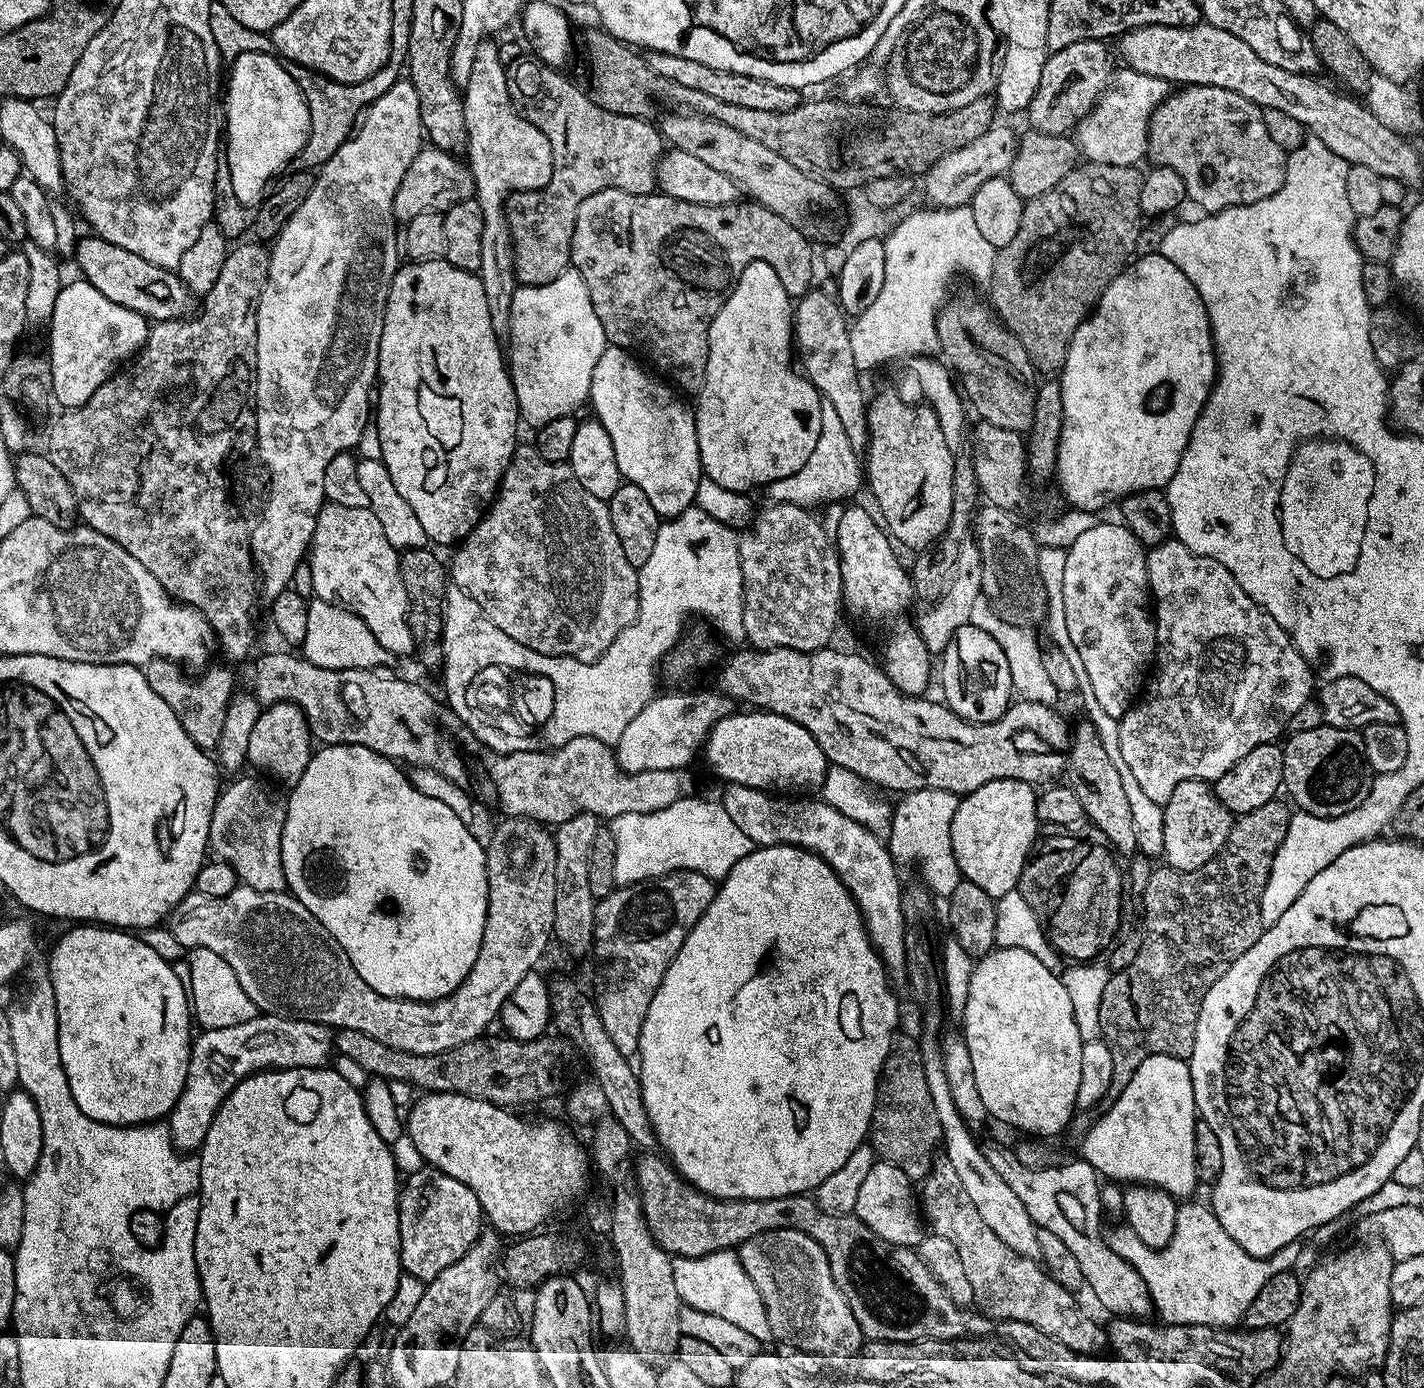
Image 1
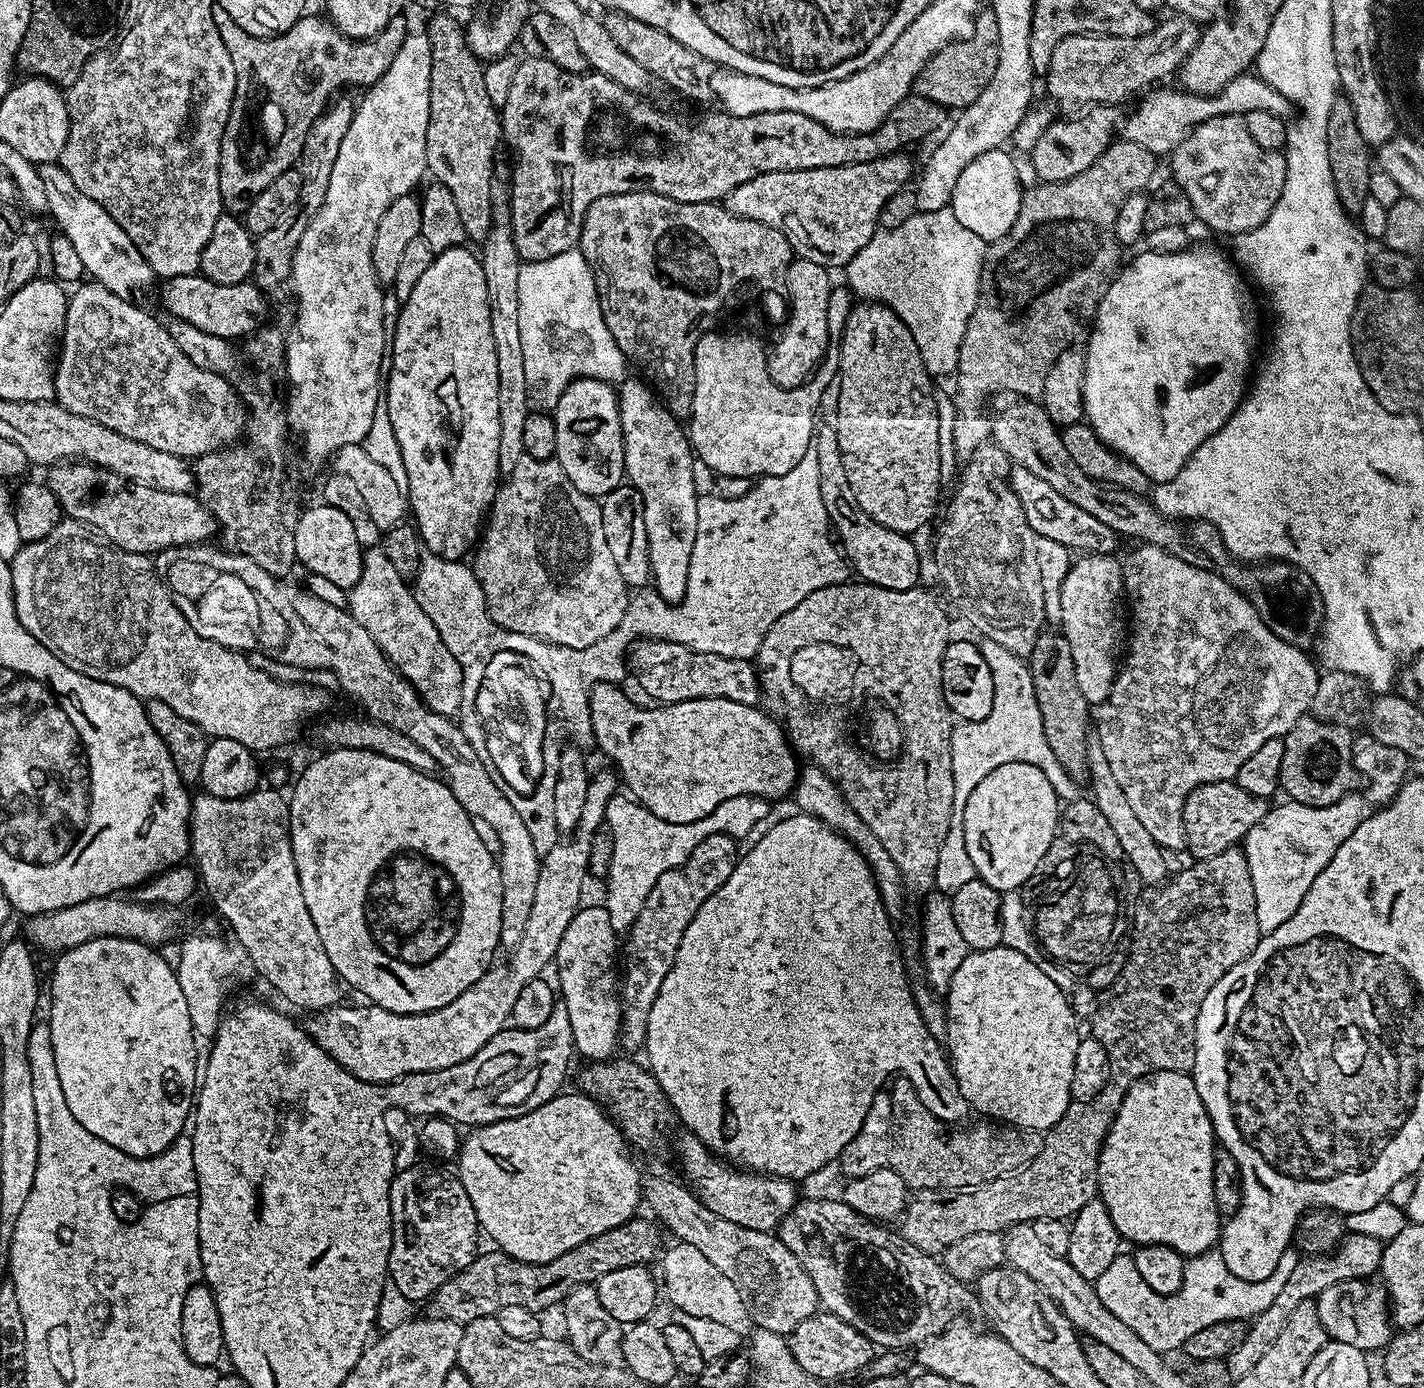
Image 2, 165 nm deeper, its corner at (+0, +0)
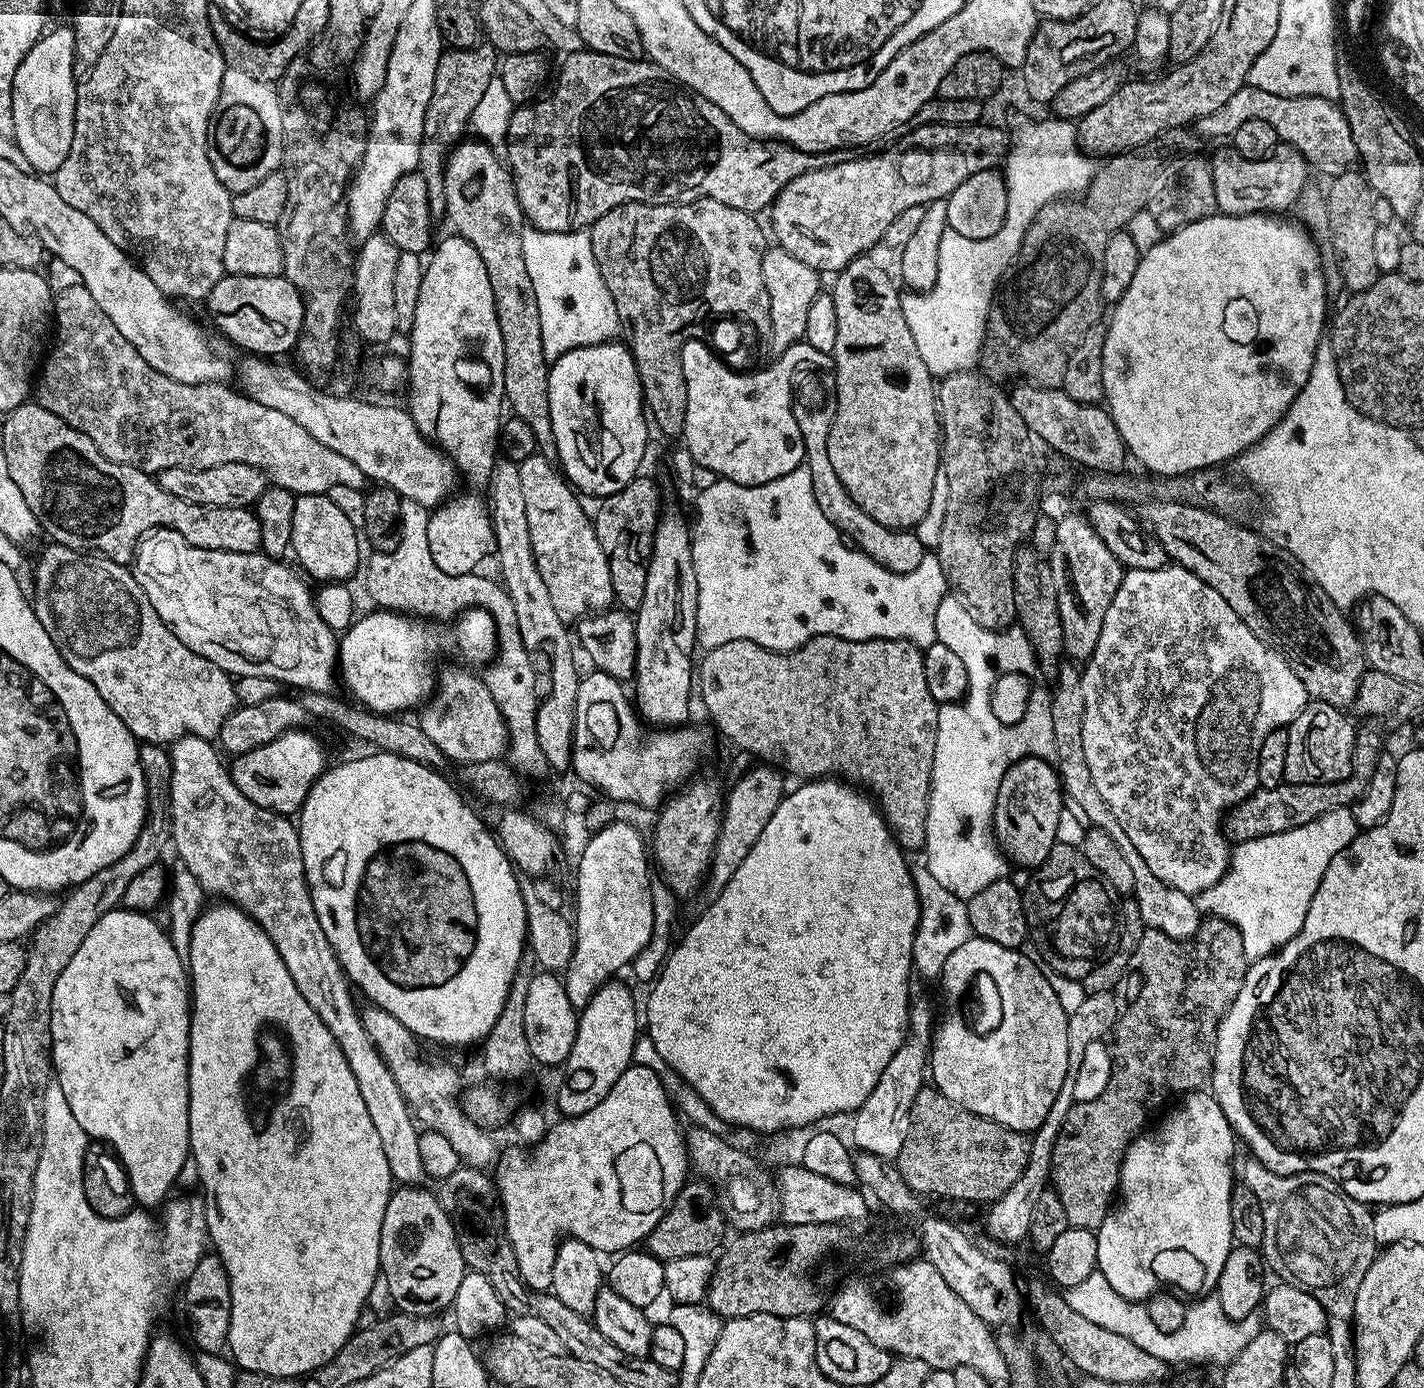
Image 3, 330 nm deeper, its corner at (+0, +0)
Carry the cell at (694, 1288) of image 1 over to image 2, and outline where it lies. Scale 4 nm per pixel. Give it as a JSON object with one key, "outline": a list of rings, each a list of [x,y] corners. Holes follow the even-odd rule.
{"outline":[[[677,1241],[674,1246],[665,1249],[662,1262],[662,1288],[679,1312],[691,1314],[698,1318],[709,1318],[712,1322],[721,1323],[741,1336],[749,1335],[754,1328],[751,1312],[738,1293],[737,1287],[704,1254],[699,1253],[690,1243]]]}

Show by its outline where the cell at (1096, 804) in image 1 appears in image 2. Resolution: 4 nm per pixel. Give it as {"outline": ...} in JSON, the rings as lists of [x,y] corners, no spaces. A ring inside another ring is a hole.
{"outline":[[[1045,630],[1034,642],[1030,657],[1034,694],[1038,698],[1038,710],[1042,713],[1042,730],[1046,730],[1046,742],[1054,750],[1054,758],[1062,762],[1062,770],[1070,778],[1080,782],[1088,774],[1088,746],[1090,743],[1090,705],[1082,698],[1082,689],[1074,674],[1074,658],[1070,658],[1070,642],[1059,631]]]}

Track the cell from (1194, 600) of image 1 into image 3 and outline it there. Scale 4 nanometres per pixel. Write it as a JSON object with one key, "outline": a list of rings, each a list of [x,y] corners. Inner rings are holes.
{"outline":[[[1167,563],[1158,570],[1138,570],[1130,568],[1125,571],[1122,582],[1118,586],[1118,594],[1114,594],[1114,602],[1110,602],[1110,610],[1106,610],[1106,618],[1102,622],[1102,634],[1098,634],[1098,646],[1094,646],[1094,654],[1083,665],[1080,672],[1082,682],[1082,751],[1086,754],[1086,767],[1090,770],[1090,778],[1098,794],[1102,794],[1106,806],[1110,806],[1110,814],[1122,826],[1126,838],[1138,850],[1138,854],[1150,866],[1150,874],[1166,886],[1174,890],[1182,890],[1187,896],[1195,897],[1196,893],[1212,888],[1223,878],[1230,859],[1230,841],[1224,834],[1222,817],[1229,808],[1241,804],[1258,787],[1258,750],[1266,734],[1270,730],[1287,728],[1294,718],[1310,702],[1306,686],[1294,674],[1292,667],[1274,651],[1259,640],[1226,606],[1226,598],[1214,590],[1214,586],[1206,586],[1202,578],[1190,574],[1190,570],[1179,564]]]}

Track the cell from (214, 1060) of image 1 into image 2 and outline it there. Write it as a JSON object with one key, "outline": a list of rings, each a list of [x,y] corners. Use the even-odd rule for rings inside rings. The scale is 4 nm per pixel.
{"outline":[[[615,771],[600,772],[588,781],[588,793],[586,803],[582,809],[582,818],[578,818],[578,826],[575,832],[567,838],[557,840],[556,845],[540,860],[538,870],[538,887],[534,894],[534,907],[530,909],[530,918],[526,921],[526,930],[522,934],[522,942],[518,942],[516,948],[511,949],[508,964],[501,968],[489,967],[487,972],[474,982],[472,988],[466,988],[454,1002],[442,1006],[433,1012],[419,1012],[413,1016],[406,1014],[394,1014],[384,1008],[375,1006],[363,1006],[364,1008],[344,1008],[345,1006],[333,1006],[325,1008],[307,1017],[302,1027],[312,1041],[320,1048],[321,1053],[333,1056],[340,1065],[350,1074],[354,1074],[360,1080],[368,1083],[386,1085],[412,1072],[430,1072],[446,1070],[447,1067],[457,1066],[481,1050],[482,1046],[489,1042],[490,1038],[505,1029],[511,1021],[514,1002],[518,1002],[518,994],[522,994],[522,986],[537,979],[544,967],[551,965],[556,958],[558,944],[562,941],[562,934],[569,926],[577,911],[582,907],[584,899],[584,879],[590,876],[587,862],[590,861],[590,844],[597,829],[604,824],[604,811],[612,796],[617,795],[618,776]]]}

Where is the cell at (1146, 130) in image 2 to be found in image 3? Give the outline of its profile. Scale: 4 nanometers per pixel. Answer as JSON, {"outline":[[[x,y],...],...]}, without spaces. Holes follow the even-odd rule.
{"outline":[[[1246,86],[1233,94],[1223,106],[1218,106],[1214,114],[1206,114],[1196,121],[1194,128],[1201,137],[1224,136],[1230,138],[1238,126],[1258,118],[1274,126],[1281,142],[1288,144],[1306,158],[1313,169],[1325,172],[1328,178],[1347,172],[1357,163],[1354,138],[1350,134],[1350,122],[1346,122],[1344,112],[1339,103],[1317,96],[1302,96],[1299,94],[1281,94],[1270,88],[1253,88]]]}

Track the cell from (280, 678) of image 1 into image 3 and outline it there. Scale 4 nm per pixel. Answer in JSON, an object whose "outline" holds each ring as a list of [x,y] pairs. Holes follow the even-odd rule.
{"outline":[[[65,544],[49,545],[36,564],[36,593],[31,593],[30,599],[38,622],[50,634],[60,657],[102,694],[106,706],[122,718],[137,741],[165,746],[180,736],[215,741],[227,716],[238,707],[233,677],[202,654],[194,654],[166,627],[129,565],[99,554],[77,552]]]}

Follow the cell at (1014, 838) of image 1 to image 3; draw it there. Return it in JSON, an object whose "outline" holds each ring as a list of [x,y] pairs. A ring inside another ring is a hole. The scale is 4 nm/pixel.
{"outline":[[[1027,756],[1008,769],[992,812],[992,831],[996,833],[1001,852],[1013,865],[1021,864],[1032,870],[1048,857],[1058,842],[1056,831],[1060,828],[1060,811],[1064,804],[1066,800],[1062,795],[1059,775],[1047,759]]]}

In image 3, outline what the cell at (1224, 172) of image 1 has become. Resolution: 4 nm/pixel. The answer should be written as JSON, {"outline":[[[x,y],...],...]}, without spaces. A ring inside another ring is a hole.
{"outline":[[[1285,143],[1265,160],[1242,158],[1231,146],[1224,146],[1221,152],[1211,153],[1210,163],[1214,178],[1214,198],[1217,209],[1225,216],[1246,214],[1284,214],[1287,208],[1299,205],[1308,184],[1310,166],[1298,150]]]}

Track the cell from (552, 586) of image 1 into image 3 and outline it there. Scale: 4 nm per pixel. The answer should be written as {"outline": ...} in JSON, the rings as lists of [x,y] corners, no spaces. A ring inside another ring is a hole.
{"outline":[[[537,454],[526,458],[519,466],[534,562],[538,566],[538,574],[542,574],[542,582],[546,582],[546,591],[550,593],[550,602],[554,602],[558,618],[579,622],[586,616],[611,609],[614,597],[610,566],[598,542],[593,517],[589,513],[587,516],[580,505],[581,497],[557,471],[553,461],[546,457]]]}

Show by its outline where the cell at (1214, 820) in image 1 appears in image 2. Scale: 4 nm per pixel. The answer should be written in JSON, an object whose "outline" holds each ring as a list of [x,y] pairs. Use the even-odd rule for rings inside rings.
{"outline":[[[1219,780],[1198,786],[1188,795],[1182,810],[1186,852],[1196,860],[1205,860],[1214,858],[1214,854],[1222,854],[1222,850],[1237,847],[1244,835],[1266,818],[1269,810],[1270,804],[1265,797],[1242,790],[1235,780]]]}

